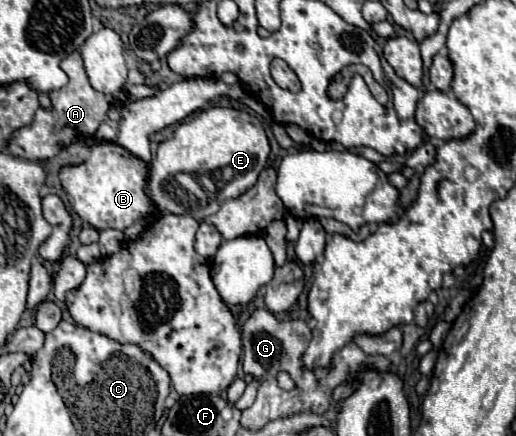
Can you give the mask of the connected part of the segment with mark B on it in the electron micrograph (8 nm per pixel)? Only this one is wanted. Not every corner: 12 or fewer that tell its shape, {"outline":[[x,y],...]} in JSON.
{"outline":[[112,141],[62,165],[72,209],[96,229],[150,211],[148,165]]}

